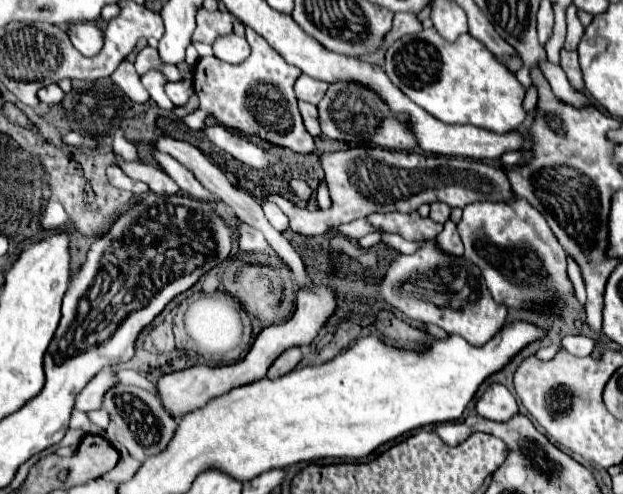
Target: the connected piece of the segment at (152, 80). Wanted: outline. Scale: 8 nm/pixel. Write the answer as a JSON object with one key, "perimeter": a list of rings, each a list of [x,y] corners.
{"perimeter":[[[149,71],[141,77],[141,83],[143,87],[149,91],[149,95],[153,97],[153,101],[161,107],[161,109],[167,109],[167,111],[173,111],[175,105],[169,101],[169,97],[165,95],[163,91],[163,85],[165,85],[165,77],[159,73],[159,71]]]}

